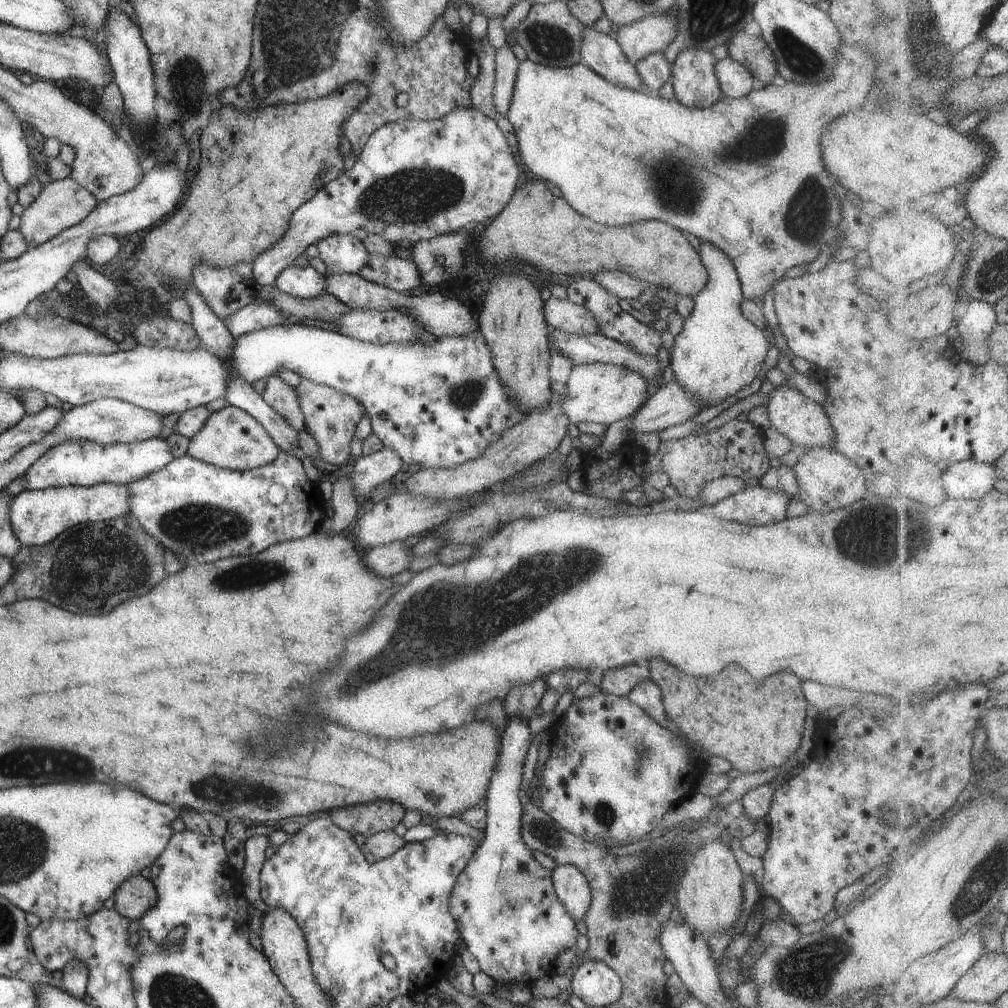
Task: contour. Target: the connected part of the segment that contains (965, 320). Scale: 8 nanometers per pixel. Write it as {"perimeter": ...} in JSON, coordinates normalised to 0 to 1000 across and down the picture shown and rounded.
{"perimeter":[[[968,297],[958,298],[949,316],[950,329],[957,349],[954,354],[964,361],[974,362],[979,356],[981,333],[989,319],[988,304]]]}

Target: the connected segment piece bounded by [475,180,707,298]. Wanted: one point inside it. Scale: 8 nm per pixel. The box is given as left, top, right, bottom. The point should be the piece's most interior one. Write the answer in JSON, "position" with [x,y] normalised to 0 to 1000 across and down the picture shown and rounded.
{"position":[531,225]}

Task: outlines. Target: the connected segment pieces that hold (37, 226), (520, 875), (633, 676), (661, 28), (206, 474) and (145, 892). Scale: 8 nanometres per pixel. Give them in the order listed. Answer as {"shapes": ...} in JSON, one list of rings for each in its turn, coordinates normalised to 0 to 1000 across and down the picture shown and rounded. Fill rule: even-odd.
{"shapes":[[[[69,175],[57,181],[50,180],[40,187],[31,202],[23,207],[17,228],[23,233],[29,247],[39,244],[62,228],[82,218],[97,200],[90,190],[76,183]]],[[[507,711],[497,726],[494,751],[480,792],[482,818],[478,823],[479,830],[461,861],[453,868],[444,898],[456,927],[456,938],[471,949],[479,966],[488,970],[491,975],[521,975],[533,980],[537,970],[548,966],[548,956],[555,944],[568,939],[574,926],[569,921],[569,913],[551,889],[547,864],[537,860],[529,852],[526,841],[523,841],[517,831],[518,798],[515,797],[515,777],[519,752],[528,734],[524,715]]],[[[624,658],[596,667],[594,683],[608,690],[621,689],[634,676],[644,674],[642,663]]],[[[661,12],[614,27],[611,42],[624,63],[629,64],[646,53],[657,52],[670,36],[670,17]]],[[[279,447],[267,460],[249,464],[245,467],[216,464],[209,460],[197,458],[197,456],[193,456],[193,454],[189,455],[189,452],[184,451],[180,452],[180,454],[172,454],[172,456],[166,458],[162,464],[143,472],[137,477],[129,478],[124,482],[128,491],[128,509],[138,517],[143,527],[154,534],[154,536],[157,536],[163,542],[164,546],[170,547],[175,551],[181,551],[185,554],[185,560],[193,561],[195,559],[208,559],[209,557],[214,557],[223,553],[252,551],[273,539],[304,533],[306,530],[312,529],[316,518],[318,518],[319,514],[322,512],[322,497],[318,493],[315,481],[315,478],[308,478],[305,476],[305,472],[303,472],[303,468],[301,468],[300,458],[289,449],[281,449]]],[[[140,868],[125,871],[112,886],[113,903],[128,914],[136,913],[155,894],[155,885],[149,872]]]]}

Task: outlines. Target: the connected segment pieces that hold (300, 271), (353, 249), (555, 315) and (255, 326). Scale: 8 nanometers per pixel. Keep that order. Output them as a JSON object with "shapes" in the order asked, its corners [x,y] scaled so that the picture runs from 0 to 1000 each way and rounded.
{"shapes":[[[[288,263],[272,279],[272,285],[289,295],[309,296],[322,291],[321,272],[314,272],[307,263],[303,266]]],[[[326,232],[314,238],[313,243],[314,255],[318,257],[325,271],[353,272],[364,260],[365,251],[359,240],[349,233]]],[[[546,295],[540,301],[541,320],[548,326],[566,333],[592,331],[594,321],[577,303],[570,303],[561,298]]],[[[248,300],[229,313],[225,313],[220,321],[231,335],[237,335],[241,331],[279,322],[281,318],[281,313],[277,313],[277,308],[271,302]]]]}

